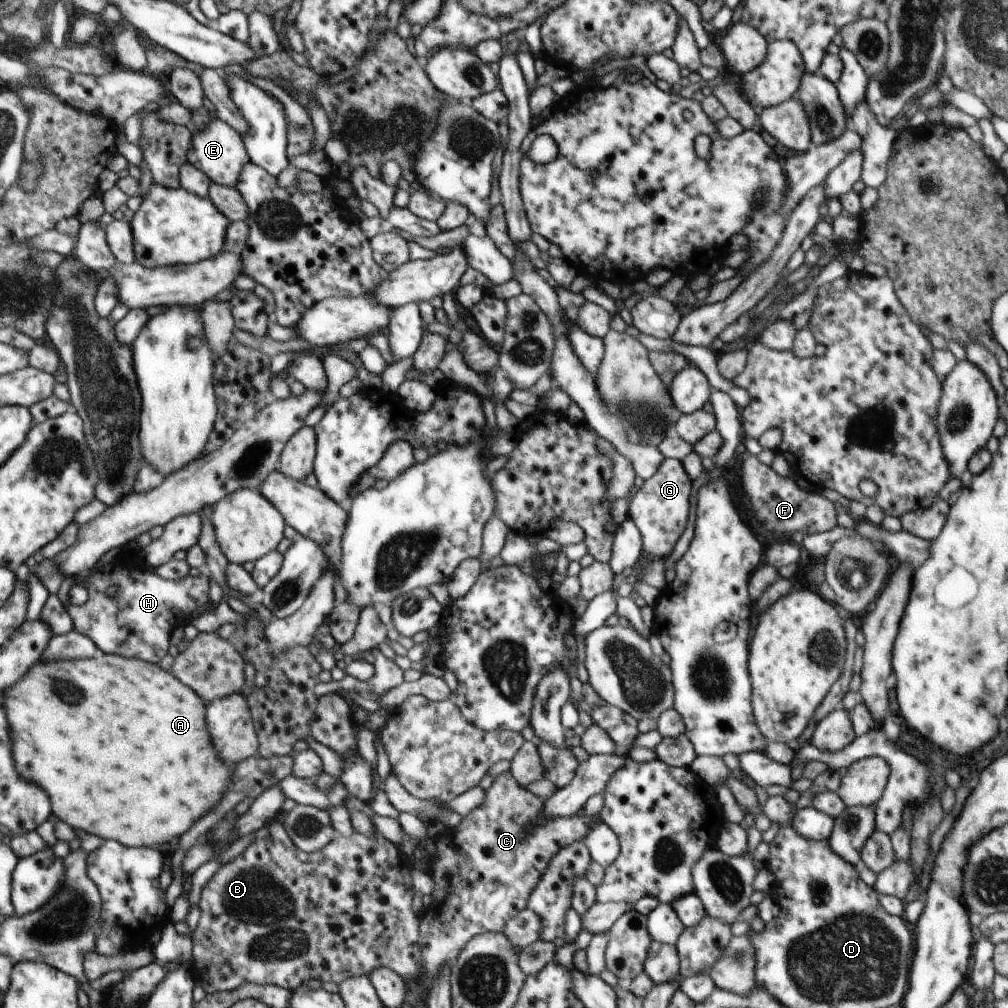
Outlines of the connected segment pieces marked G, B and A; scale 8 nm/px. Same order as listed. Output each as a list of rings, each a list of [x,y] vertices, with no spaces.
[[[666,457],[660,468],[656,470],[656,474],[645,480],[644,484],[639,489],[635,489],[629,497],[628,516],[642,535],[643,550],[637,562],[640,566],[644,566],[650,560],[665,560],[672,554],[676,542],[688,524],[692,481],[686,474],[681,460]]]
[[[273,820],[259,828],[254,834],[255,840],[244,852],[228,863],[220,866],[217,872],[205,884],[202,889],[199,908],[200,919],[196,930],[192,932],[192,967],[194,977],[206,993],[234,991],[235,988],[250,984],[260,986],[279,986],[286,990],[293,991],[297,986],[302,986],[303,982],[318,979],[321,982],[334,982],[340,986],[346,978],[370,976],[372,970],[376,968],[389,968],[401,976],[405,982],[416,978],[422,968],[422,956],[420,956],[420,917],[416,916],[412,910],[412,900],[414,888],[410,876],[412,866],[400,858],[400,850],[382,835],[364,836],[354,831],[348,838],[338,834],[334,840],[324,846],[322,850],[307,853],[300,850],[290,840],[283,824]]]
[[[97,650],[90,660],[58,660],[48,664],[38,662],[28,670],[22,680],[18,680],[12,688],[6,688],[2,695],[8,720],[12,720],[12,752],[15,753],[16,770],[20,772],[20,776],[24,776],[24,780],[38,784],[48,792],[48,796],[52,796],[52,812],[74,830],[84,830],[103,839],[114,839],[128,847],[155,847],[156,844],[166,844],[184,834],[198,818],[212,812],[212,808],[216,808],[216,804],[220,804],[220,800],[224,798],[224,792],[228,790],[228,784],[232,780],[234,764],[224,764],[220,760],[212,744],[212,736],[208,734],[207,703],[174,673],[164,671],[157,664]]]

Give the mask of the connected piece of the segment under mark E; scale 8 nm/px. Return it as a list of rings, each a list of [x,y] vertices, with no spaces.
[[[215,118],[204,130],[192,130],[191,134],[192,150],[188,152],[188,162],[200,169],[200,172],[207,173],[211,182],[220,186],[235,187],[239,183],[240,175],[243,174],[244,164],[251,162],[240,133],[223,120]]]

